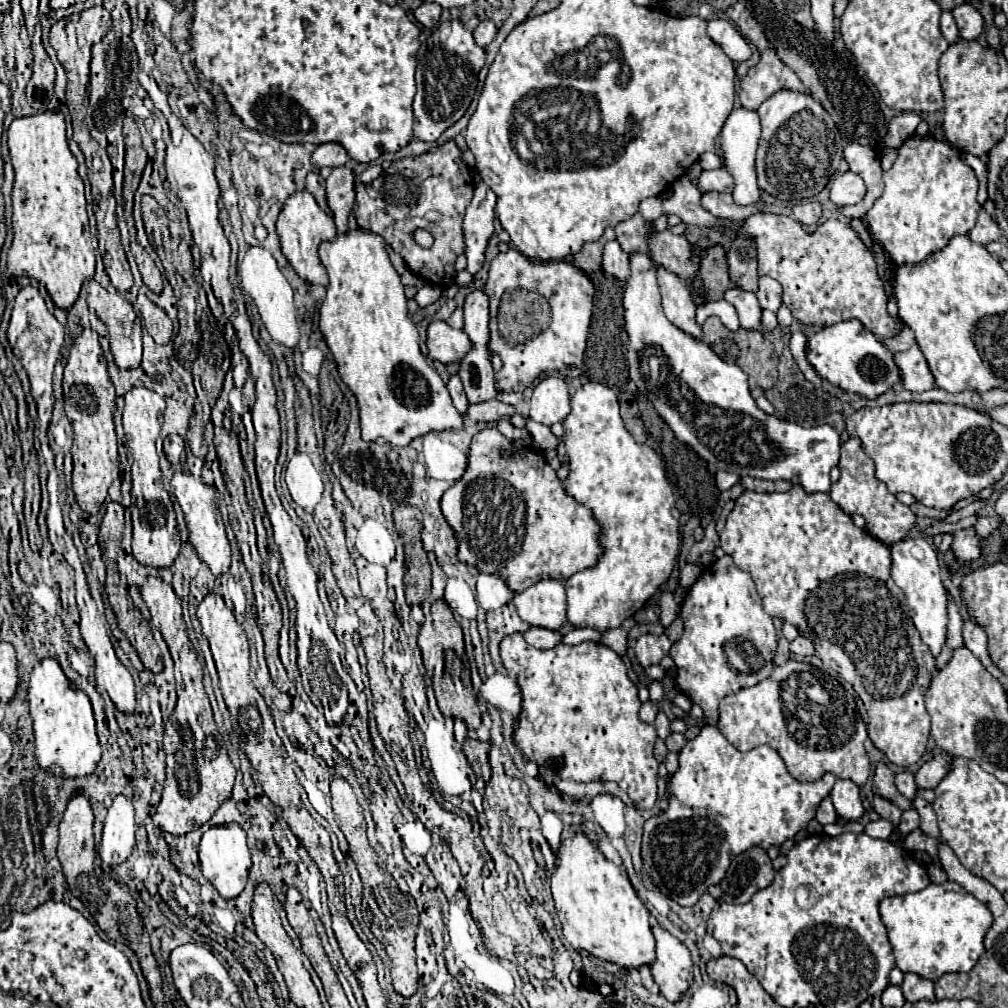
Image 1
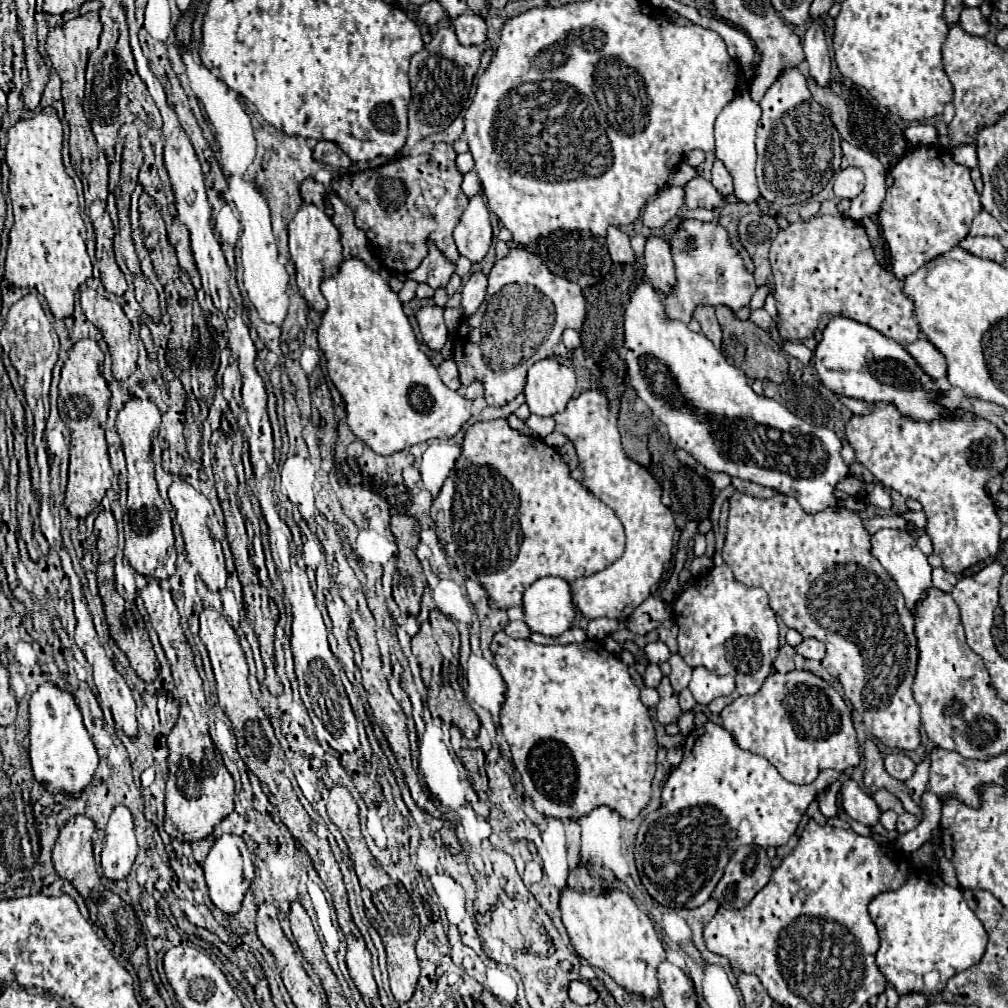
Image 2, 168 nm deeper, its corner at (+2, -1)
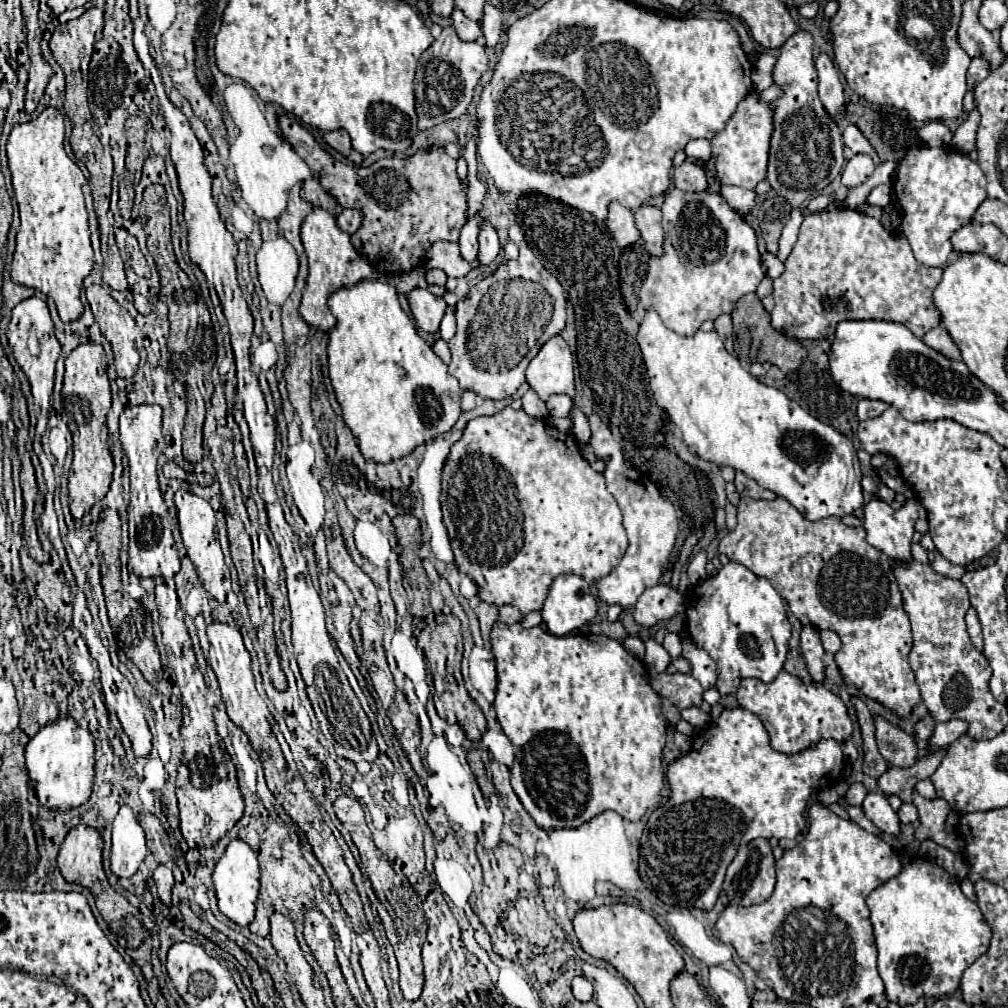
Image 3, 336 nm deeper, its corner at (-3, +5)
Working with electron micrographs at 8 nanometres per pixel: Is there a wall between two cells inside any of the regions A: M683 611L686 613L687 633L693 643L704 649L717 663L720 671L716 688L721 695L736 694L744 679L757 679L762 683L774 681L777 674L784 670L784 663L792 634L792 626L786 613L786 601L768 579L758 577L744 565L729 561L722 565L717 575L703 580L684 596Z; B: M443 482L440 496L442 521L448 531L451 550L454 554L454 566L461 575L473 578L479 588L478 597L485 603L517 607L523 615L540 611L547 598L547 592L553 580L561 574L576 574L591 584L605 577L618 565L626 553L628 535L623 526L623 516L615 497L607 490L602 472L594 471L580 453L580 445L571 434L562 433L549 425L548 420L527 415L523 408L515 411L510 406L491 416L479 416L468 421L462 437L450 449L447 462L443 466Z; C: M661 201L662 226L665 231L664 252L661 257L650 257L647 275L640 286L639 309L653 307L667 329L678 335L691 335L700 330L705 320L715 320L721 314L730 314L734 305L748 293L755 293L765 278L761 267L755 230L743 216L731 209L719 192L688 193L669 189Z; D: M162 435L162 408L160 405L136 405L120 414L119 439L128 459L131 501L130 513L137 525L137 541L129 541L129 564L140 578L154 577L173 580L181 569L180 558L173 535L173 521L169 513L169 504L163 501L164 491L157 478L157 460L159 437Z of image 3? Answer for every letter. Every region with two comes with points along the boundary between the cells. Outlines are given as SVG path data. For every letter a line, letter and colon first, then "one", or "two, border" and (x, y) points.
A: one
B: one
C: one
D: one

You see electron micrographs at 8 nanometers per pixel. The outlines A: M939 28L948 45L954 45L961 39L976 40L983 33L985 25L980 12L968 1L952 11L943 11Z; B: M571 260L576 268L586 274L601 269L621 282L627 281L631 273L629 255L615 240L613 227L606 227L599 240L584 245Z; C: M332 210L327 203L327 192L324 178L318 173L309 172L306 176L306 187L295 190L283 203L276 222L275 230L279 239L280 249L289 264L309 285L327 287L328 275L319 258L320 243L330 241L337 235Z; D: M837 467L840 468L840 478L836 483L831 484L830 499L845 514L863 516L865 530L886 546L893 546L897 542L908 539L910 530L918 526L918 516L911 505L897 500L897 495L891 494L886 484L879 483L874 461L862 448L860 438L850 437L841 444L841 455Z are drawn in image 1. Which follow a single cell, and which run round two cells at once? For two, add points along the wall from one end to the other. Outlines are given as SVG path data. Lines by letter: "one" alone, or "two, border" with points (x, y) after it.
A: two, border (951, 11), (956, 25), (960, 39)
B: two, border (614, 239), (610, 239), (602, 247), (601, 268)
C: two, border (305, 188), (317, 205), (330, 216)
D: one

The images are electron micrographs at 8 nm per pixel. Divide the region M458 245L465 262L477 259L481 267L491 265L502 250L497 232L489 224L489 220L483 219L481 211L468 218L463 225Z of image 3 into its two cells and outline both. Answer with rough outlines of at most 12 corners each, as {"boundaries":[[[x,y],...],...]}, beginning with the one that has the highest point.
{"boundaries":[[[483,214],[461,228],[458,245],[465,262],[478,257]],[[482,220],[477,261],[491,265],[502,250],[497,232]]]}

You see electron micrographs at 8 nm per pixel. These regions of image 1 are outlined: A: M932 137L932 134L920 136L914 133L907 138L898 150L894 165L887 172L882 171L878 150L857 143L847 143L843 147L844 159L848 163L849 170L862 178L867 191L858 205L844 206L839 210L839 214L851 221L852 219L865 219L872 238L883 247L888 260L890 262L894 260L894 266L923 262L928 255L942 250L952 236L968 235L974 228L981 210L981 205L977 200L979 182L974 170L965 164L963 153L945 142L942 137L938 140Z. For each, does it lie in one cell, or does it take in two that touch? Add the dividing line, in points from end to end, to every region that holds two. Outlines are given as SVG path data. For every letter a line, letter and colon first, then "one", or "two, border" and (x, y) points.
A: two, border (883, 172), (882, 191), (865, 213), (865, 218)

